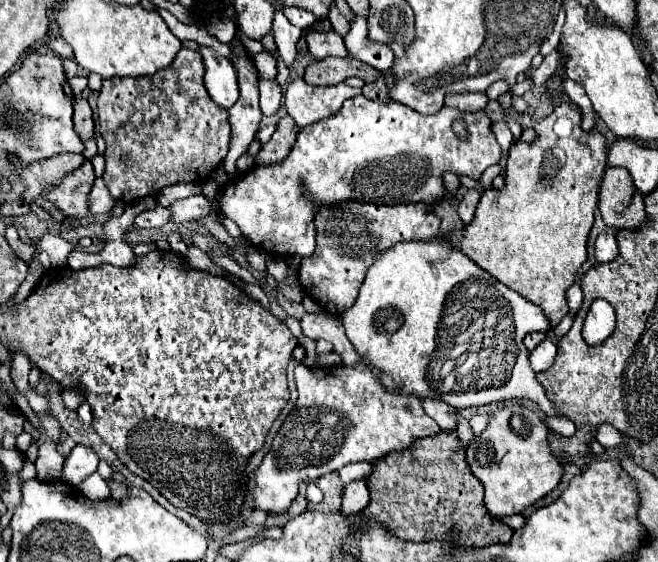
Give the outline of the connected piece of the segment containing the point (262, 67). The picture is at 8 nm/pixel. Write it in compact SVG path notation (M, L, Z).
M267 52L255 54L255 56L253 56L253 62L255 62L261 78L273 80L273 78L277 76L277 60L275 60L271 54L267 54Z

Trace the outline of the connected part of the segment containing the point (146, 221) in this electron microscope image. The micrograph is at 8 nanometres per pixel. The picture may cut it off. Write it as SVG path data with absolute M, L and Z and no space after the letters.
M157 206L155 210L145 210L141 214L137 214L135 224L141 228L161 228L163 224L167 224L171 220L171 214L167 208Z

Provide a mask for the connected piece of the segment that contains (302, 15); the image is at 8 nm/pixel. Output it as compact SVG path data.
M283 8L283 14L289 18L291 24L295 24L295 26L301 28L301 30L311 28L311 26L317 22L317 18L315 18L311 12L299 10L299 8Z

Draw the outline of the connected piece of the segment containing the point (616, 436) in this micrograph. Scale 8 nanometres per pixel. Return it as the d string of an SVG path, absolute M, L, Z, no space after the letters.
M599 424L595 428L595 440L599 440L599 444L605 448L621 448L623 446L623 436L609 424Z

